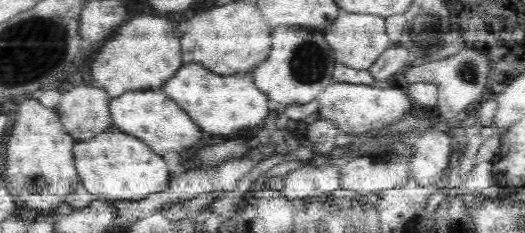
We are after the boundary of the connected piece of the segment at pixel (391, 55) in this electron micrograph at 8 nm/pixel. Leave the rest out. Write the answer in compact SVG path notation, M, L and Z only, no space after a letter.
M396 43L380 54L379 58L367 69L369 78L372 82L384 86L384 82L396 75L402 67L407 66L410 59L412 57L408 50Z

